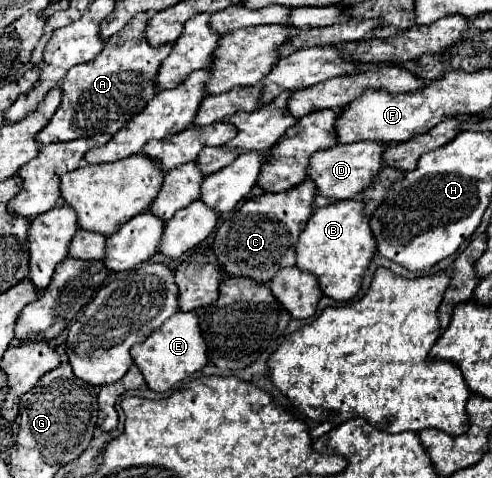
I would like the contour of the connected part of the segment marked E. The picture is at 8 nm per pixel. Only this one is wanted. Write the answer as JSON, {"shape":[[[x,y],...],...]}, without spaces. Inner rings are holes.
{"shape":[[[191,311],[175,313],[173,317],[169,317],[169,321],[165,321],[165,325],[161,325],[161,329],[153,331],[143,343],[137,343],[131,349],[131,357],[133,365],[137,365],[139,371],[143,373],[147,387],[157,393],[165,393],[177,381],[183,381],[191,373],[203,369],[207,365],[207,351],[197,315]]]}

